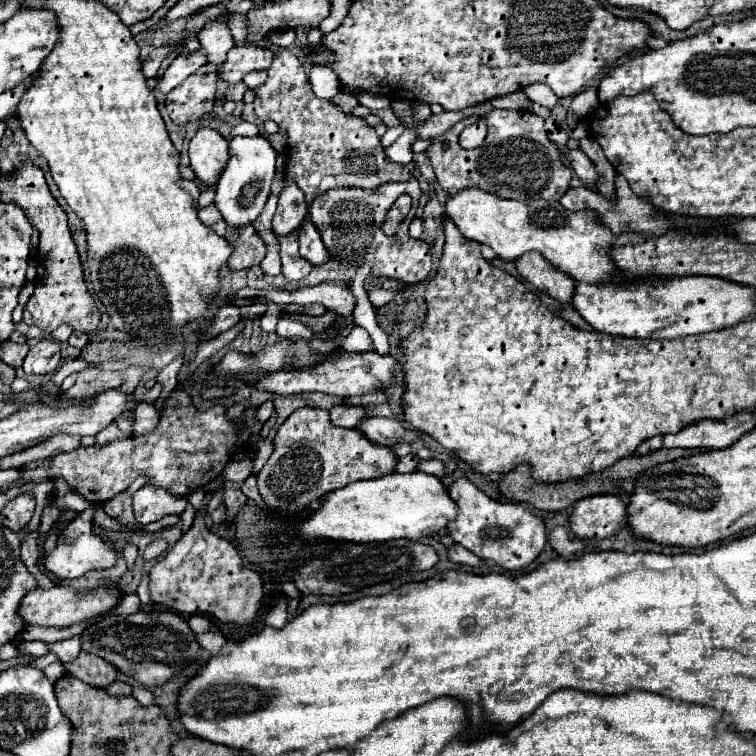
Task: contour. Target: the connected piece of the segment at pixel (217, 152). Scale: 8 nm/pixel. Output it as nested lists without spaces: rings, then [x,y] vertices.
[[[200,127],[190,139],[190,167],[204,185],[214,185],[228,161],[228,141],[210,127]]]

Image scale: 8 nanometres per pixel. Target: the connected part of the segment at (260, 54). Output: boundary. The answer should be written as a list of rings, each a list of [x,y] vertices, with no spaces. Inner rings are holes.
[[[254,45],[232,47],[232,51],[228,51],[228,59],[226,59],[224,67],[220,67],[218,75],[220,75],[220,79],[224,79],[228,83],[238,83],[250,71],[268,69],[272,59],[274,59],[274,53],[264,47],[254,47]]]

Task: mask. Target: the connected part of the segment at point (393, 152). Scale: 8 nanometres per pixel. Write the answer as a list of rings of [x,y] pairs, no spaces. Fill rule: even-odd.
[[[406,129],[390,147],[386,147],[386,155],[394,161],[394,163],[410,163],[412,161],[412,151],[410,145],[416,139],[416,131]]]

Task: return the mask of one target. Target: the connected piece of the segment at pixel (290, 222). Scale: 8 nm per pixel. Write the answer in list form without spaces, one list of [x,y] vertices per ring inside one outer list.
[[[286,183],[280,193],[278,209],[272,219],[274,233],[284,237],[292,233],[306,217],[308,217],[308,205],[304,203],[304,191],[300,191],[296,183]]]

